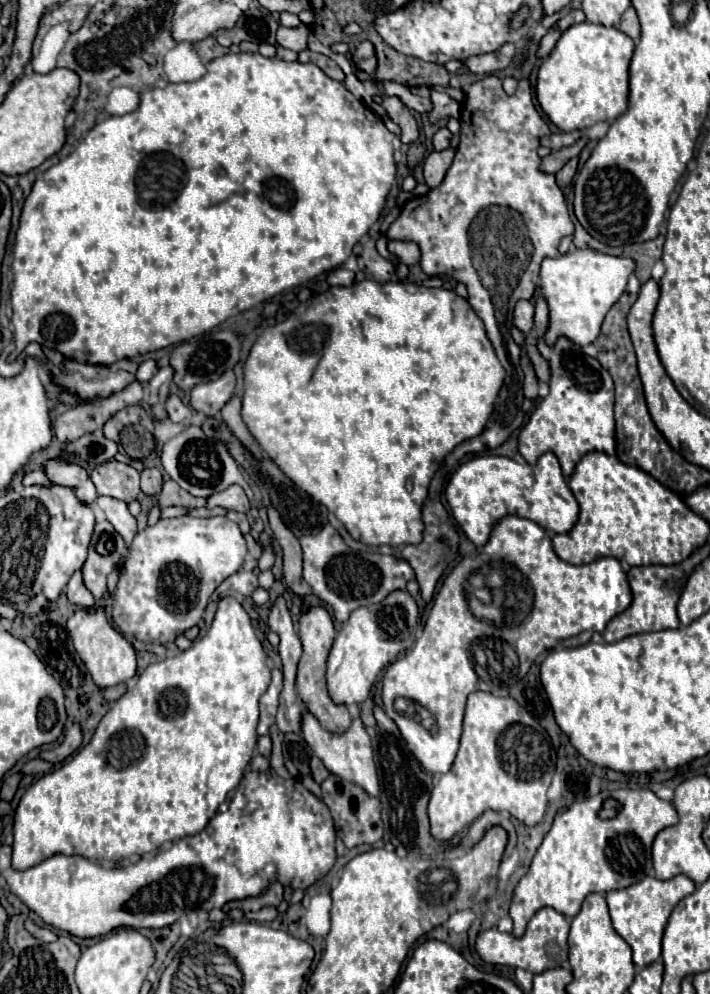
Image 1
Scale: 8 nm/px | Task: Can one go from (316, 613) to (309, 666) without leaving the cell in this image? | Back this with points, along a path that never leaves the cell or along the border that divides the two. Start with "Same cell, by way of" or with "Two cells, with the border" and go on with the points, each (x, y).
Same cell, by way of (309, 640)

